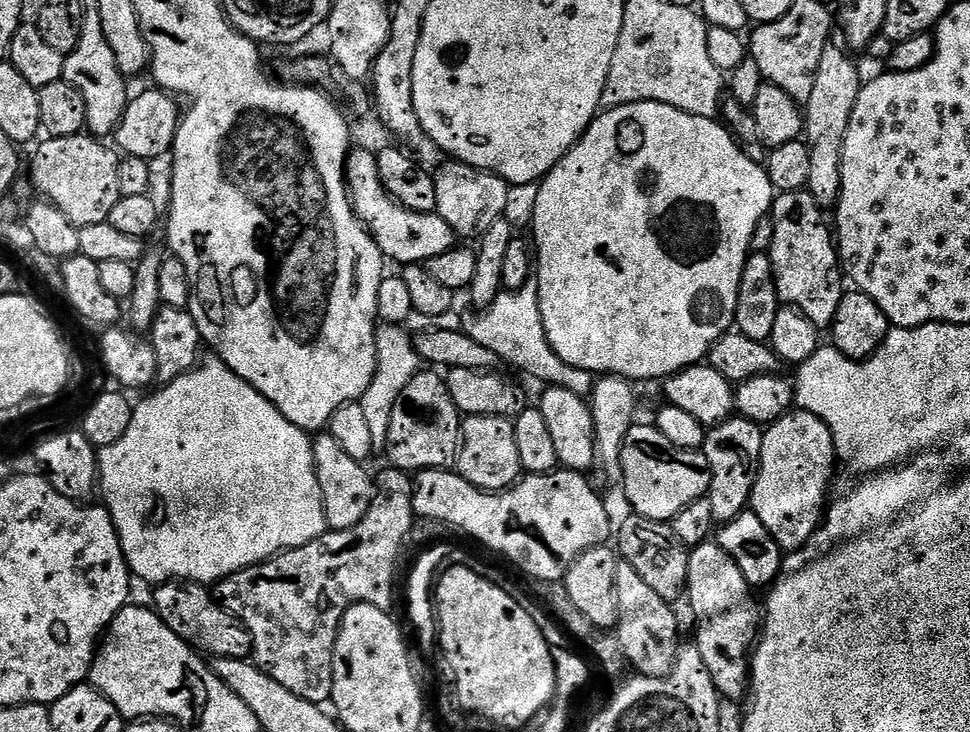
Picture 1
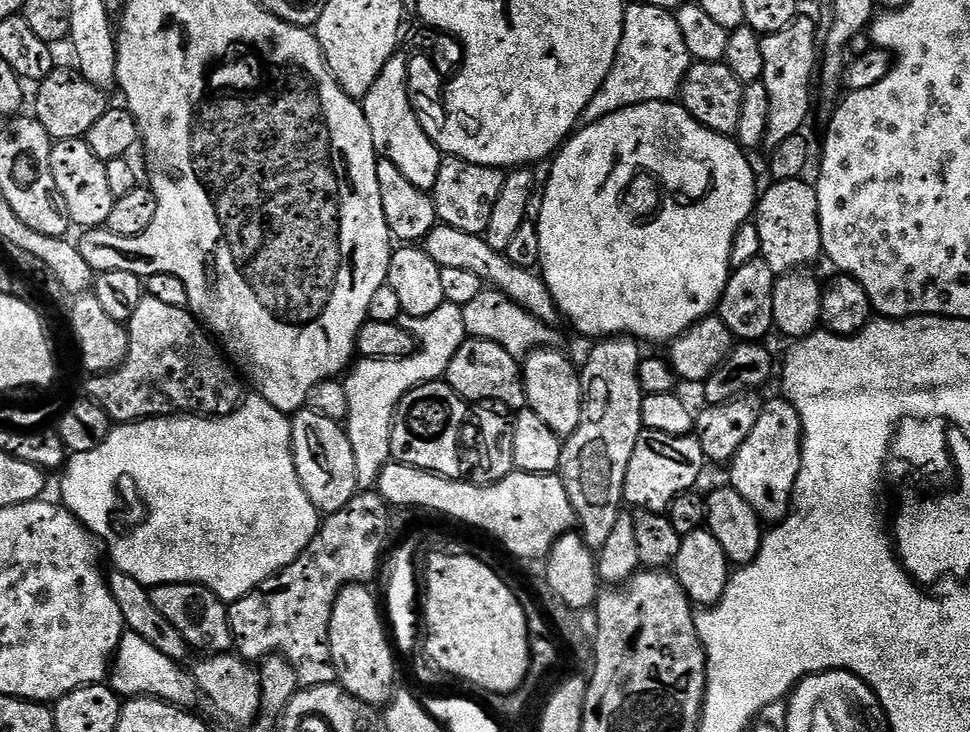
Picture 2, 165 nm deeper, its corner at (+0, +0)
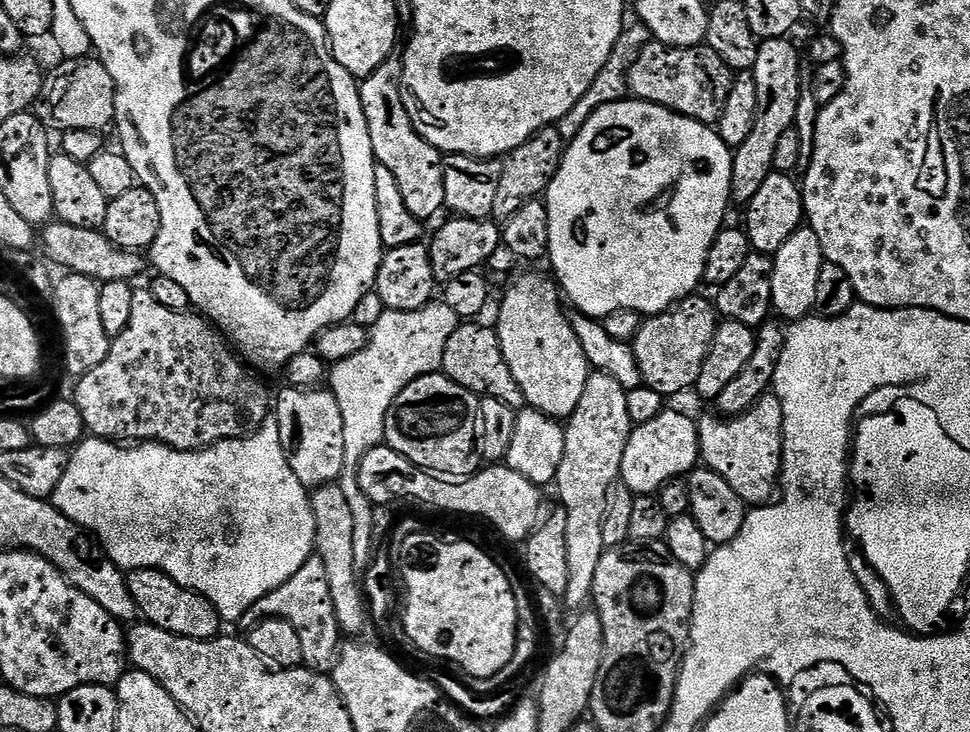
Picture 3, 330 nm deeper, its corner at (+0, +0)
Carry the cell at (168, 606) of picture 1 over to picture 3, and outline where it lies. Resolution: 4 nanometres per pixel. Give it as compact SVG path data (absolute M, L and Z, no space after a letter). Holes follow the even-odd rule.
M133 568L127 573L130 598L136 604L137 613L147 623L158 626L175 636L195 640L215 640L222 632L218 610L199 592L178 586L166 574L153 568Z

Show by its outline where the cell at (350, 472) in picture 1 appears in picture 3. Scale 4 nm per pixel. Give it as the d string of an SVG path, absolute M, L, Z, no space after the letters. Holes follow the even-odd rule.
M285 387L285 392L274 400L274 418L278 422L278 434L282 438L282 450L286 454L286 462L290 470L294 470L298 482L309 490L325 488L327 484L336 484L342 474L342 410L338 407L338 398L334 398L331 390L323 387L294 388Z

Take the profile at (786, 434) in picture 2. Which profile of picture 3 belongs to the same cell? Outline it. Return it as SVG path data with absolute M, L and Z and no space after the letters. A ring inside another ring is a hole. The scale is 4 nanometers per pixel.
M765 394L752 408L748 408L741 416L721 418L719 415L699 417L700 454L703 463L713 468L730 486L734 486L734 494L742 498L745 505L759 506L769 503L777 495L780 482L780 467L782 466L782 450L784 435L782 434L782 402L774 394Z

